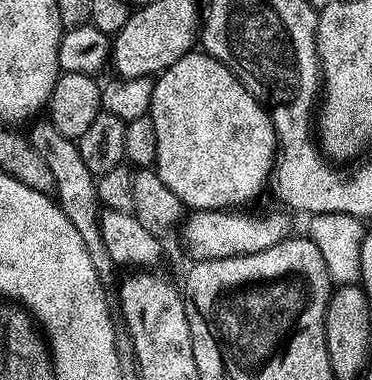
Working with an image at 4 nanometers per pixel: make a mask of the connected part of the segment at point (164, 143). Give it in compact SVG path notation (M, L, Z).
M190 52L163 70L154 81L150 116L156 122L154 132L158 136L155 172L185 207L192 210L244 208L263 192L267 182L269 185L278 149L272 115L236 79L236 73L212 55Z

